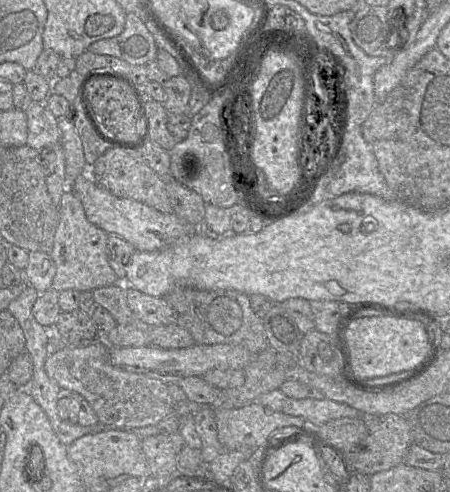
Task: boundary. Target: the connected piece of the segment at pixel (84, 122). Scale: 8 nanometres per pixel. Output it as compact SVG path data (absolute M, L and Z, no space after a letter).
M79 97L72 103L72 114L75 116L74 126L82 141L85 161L90 167L109 149L109 145L94 129Z

